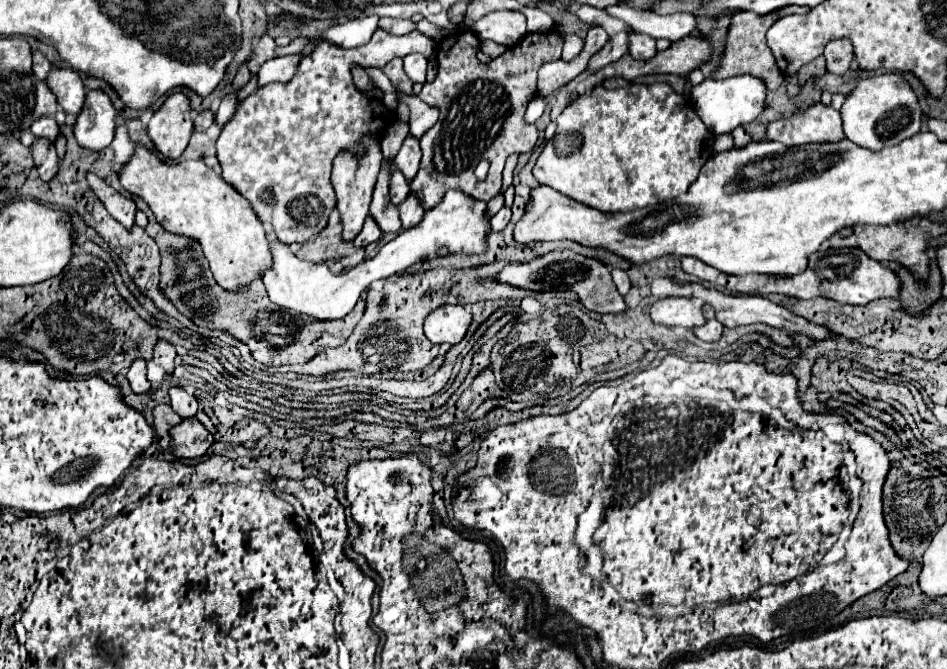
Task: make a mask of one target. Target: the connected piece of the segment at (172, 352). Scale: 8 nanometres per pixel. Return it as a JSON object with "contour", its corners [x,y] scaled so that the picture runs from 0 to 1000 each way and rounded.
{"contour":[[[167,511],[165,514],[165,523],[163,523],[163,541],[167,547],[171,547],[175,553],[175,559],[182,559],[184,556],[184,535],[186,535],[186,520],[177,511]]]}

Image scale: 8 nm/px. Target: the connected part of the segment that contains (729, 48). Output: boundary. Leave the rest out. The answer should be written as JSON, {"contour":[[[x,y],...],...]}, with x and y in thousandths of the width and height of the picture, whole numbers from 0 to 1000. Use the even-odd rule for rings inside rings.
{"contour":[[[826,12],[822,18],[815,18],[813,24],[794,24],[794,18],[777,18],[777,24],[773,24],[773,36],[769,45],[769,63],[767,63],[767,78],[762,84],[762,99],[758,102],[758,108],[754,111],[754,117],[773,117],[773,114],[784,114],[784,111],[794,111],[798,117],[803,117],[811,135],[819,135],[826,120],[828,111],[824,108],[824,102],[819,102],[817,84],[809,66],[809,45],[811,45],[811,27],[813,30],[822,30],[828,21],[851,21],[855,12]]]}

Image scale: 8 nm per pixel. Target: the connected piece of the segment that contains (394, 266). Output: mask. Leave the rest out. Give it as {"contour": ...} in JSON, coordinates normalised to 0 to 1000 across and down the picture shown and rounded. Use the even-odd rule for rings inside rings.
{"contour":[[[471,287],[467,302],[452,314],[448,320],[448,329],[433,344],[424,344],[418,359],[405,365],[397,386],[386,389],[372,401],[365,410],[351,410],[346,398],[342,395],[329,395],[321,392],[310,383],[310,377],[296,365],[294,359],[285,365],[289,380],[289,401],[279,410],[279,428],[283,433],[283,442],[289,454],[300,457],[304,463],[313,463],[317,469],[323,469],[338,481],[351,481],[359,478],[365,469],[372,466],[376,457],[380,439],[399,416],[412,416],[431,398],[452,389],[456,383],[463,383],[467,371],[473,371],[477,380],[505,380],[513,371],[515,356],[515,323],[513,323],[513,305],[507,299],[498,299],[496,293],[490,293],[488,287]]]}

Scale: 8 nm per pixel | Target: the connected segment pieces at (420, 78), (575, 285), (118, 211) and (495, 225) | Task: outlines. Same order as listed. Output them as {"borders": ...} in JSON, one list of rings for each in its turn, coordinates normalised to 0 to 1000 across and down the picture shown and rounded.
{"borders":[[[[431,81],[427,87],[427,105],[435,123],[450,123],[450,99],[452,90],[446,81]]],[[[593,374],[593,377],[579,377],[574,383],[568,383],[560,392],[541,392],[534,401],[530,401],[524,413],[524,422],[539,425],[545,430],[553,430],[560,436],[574,436],[574,433],[604,433],[610,439],[612,451],[617,454],[619,463],[634,466],[634,469],[650,469],[661,463],[659,445],[653,439],[644,401],[638,398],[631,389],[617,386],[615,380],[608,380],[604,374]]],[[[93,260],[93,275],[99,284],[99,290],[108,299],[108,305],[114,314],[114,320],[120,329],[125,329],[133,344],[139,344],[141,320],[144,320],[144,305],[137,296],[125,290],[114,272],[110,272],[101,260]]],[[[530,311],[522,326],[517,326],[517,344],[520,347],[530,347],[534,341],[534,335],[539,332],[539,311]]]]}

